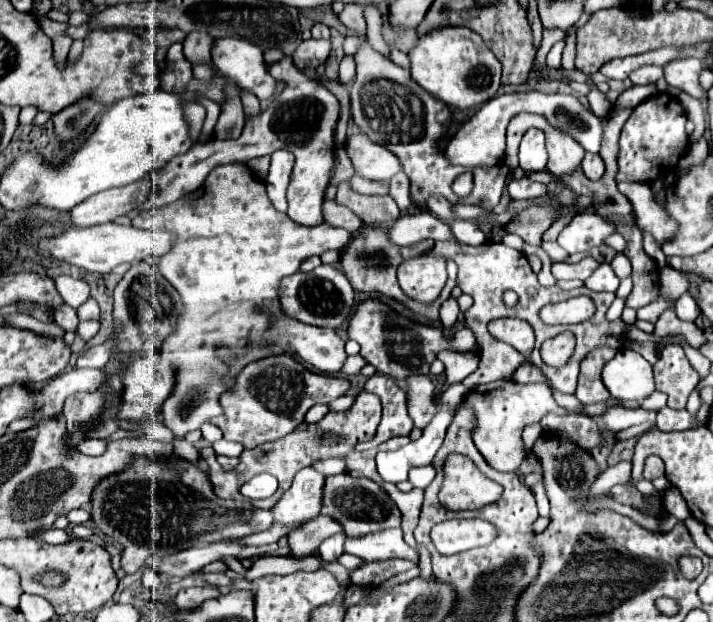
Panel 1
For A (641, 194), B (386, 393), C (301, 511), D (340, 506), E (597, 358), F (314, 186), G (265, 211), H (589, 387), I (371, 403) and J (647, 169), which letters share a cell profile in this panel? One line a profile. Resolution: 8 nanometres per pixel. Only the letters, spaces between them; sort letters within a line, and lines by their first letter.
A
B
C
D
E H
F
G
I
J

